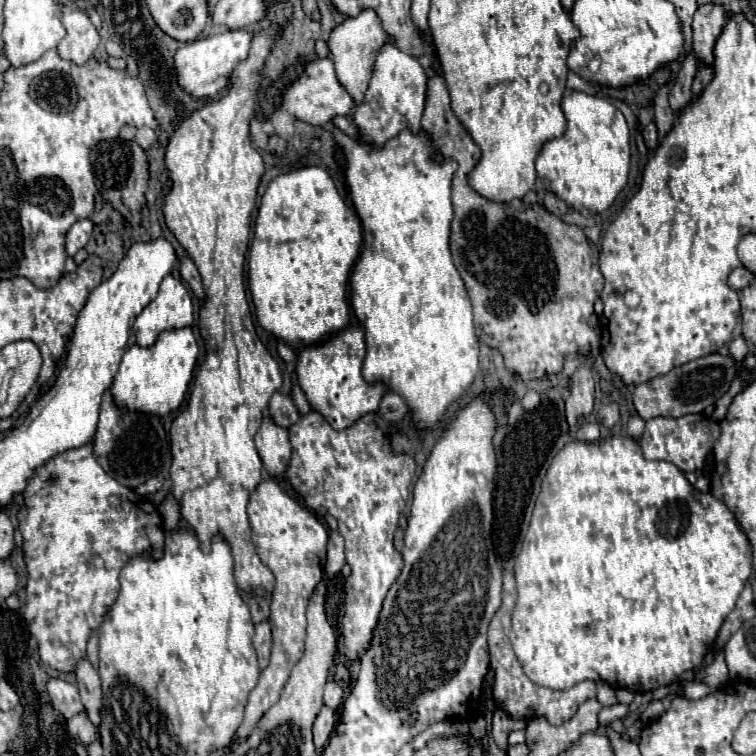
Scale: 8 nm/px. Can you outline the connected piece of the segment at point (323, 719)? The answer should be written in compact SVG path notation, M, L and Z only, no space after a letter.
M323 706L315 718L315 724L313 724L313 740L315 740L315 748L319 752L325 748L327 740L331 738L335 724L337 724L337 714L331 708Z

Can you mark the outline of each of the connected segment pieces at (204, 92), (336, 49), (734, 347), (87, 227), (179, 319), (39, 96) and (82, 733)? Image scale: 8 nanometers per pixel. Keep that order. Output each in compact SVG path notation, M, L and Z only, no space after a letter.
M219 30L213 36L197 38L193 42L183 44L175 54L175 68L179 68L179 84L183 84L187 92L199 98L215 98L217 94L225 92L229 88L229 78L235 66L247 58L251 40L251 30Z
M363 10L359 16L355 18L347 18L343 24L339 24L331 36L329 36L329 50L333 54L333 62L335 62L335 72L339 76L339 82L347 88L347 92L351 92L355 104L359 104L365 96L371 72L373 72L373 64L375 58L381 50L383 44L393 42L393 38L383 30L379 16L373 10Z
M737 336L737 338L731 340L731 344L729 344L729 354L735 356L735 360L741 362L741 360L747 356L747 352L749 352L749 346L747 346L747 342L745 342L743 336Z
M85 218L85 220L77 220L77 222L69 228L69 232L67 232L67 244L65 244L69 256L75 256L75 252L89 242L91 230L93 230L93 222L87 220L87 218Z
M169 274L161 282L157 298L151 300L145 306L145 310L137 316L133 332L137 336L137 344L147 346L157 340L159 332L191 324L193 324L193 302L189 290L179 278Z
M47 72L33 80L31 98L47 112L73 112L73 108L77 106L75 82L69 74Z
M81 712L79 716L73 716L71 720L67 720L67 730L73 736L73 740L83 744L83 746L87 746L99 738L97 728L87 718L87 712Z

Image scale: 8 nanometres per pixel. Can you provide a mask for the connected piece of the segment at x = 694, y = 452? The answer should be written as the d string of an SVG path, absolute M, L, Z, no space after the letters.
M687 414L679 418L657 416L645 422L643 440L639 442L639 446L647 460L665 460L675 464L683 472L695 472L705 464L705 458L713 450L717 438L719 438L719 424L711 418L707 418L705 422L703 414Z

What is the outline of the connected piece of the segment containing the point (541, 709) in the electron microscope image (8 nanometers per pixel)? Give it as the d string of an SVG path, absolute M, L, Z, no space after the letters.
M503 570L503 604L501 604L499 612L495 612L495 616L489 624L489 654L491 654L491 668L495 672L493 698L499 702L501 710L507 712L511 718L539 718L539 716L543 716L553 726L561 726L577 712L577 706L583 704L583 700L587 700L587 696L595 696L595 682L585 680L565 692L563 690L549 690L549 688L543 688L543 686L531 682L525 676L525 672L523 672L521 664L517 662L513 648L509 644L513 606L515 606L515 578L511 572Z

